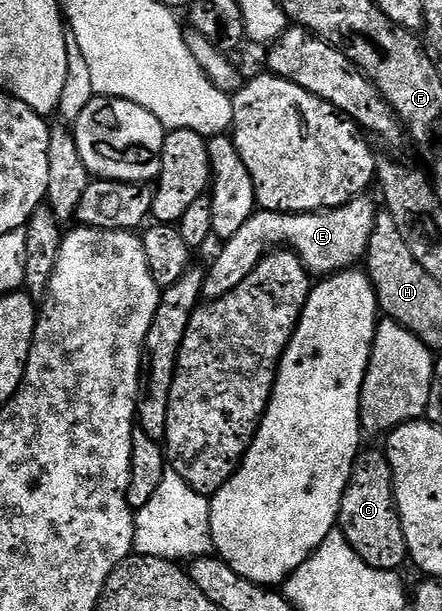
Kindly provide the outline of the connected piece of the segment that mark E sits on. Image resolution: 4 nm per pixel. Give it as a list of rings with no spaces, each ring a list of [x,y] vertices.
[[[364,194],[353,198],[340,208],[325,208],[322,212],[264,212],[256,210],[233,234],[233,238],[222,241],[219,253],[211,265],[206,265],[203,274],[203,300],[210,302],[237,290],[249,274],[272,250],[286,246],[301,258],[307,271],[319,278],[346,272],[364,259],[369,246],[369,234],[373,234],[373,222],[377,205]]]

